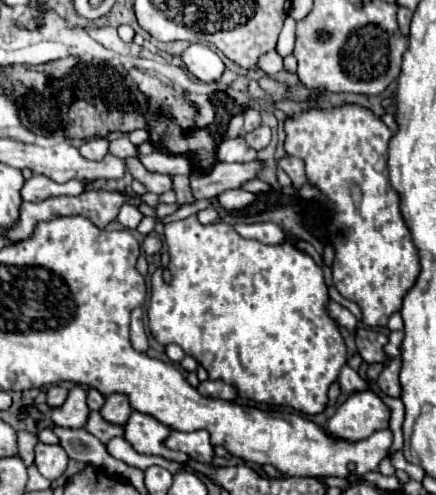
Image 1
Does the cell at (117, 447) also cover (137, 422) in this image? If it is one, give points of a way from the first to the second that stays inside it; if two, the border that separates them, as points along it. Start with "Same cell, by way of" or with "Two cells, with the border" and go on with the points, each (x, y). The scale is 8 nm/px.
Two cells, with the border (123, 436), (124, 439), (126, 439), (126, 441), (134, 448), (134, 451), (137, 451), (142, 455), (165, 457), (166, 459), (177, 461), (182, 464)

